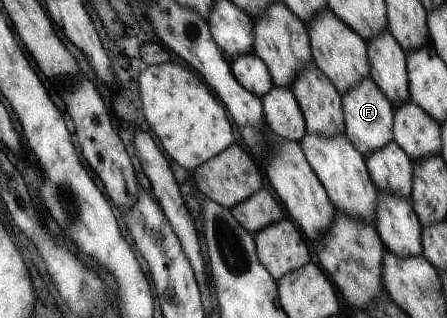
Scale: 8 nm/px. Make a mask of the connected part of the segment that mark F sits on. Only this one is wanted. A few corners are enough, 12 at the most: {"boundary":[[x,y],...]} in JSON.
{"boundary":[[370,77],[342,95],[345,133],[370,156],[395,139],[395,109]]}

